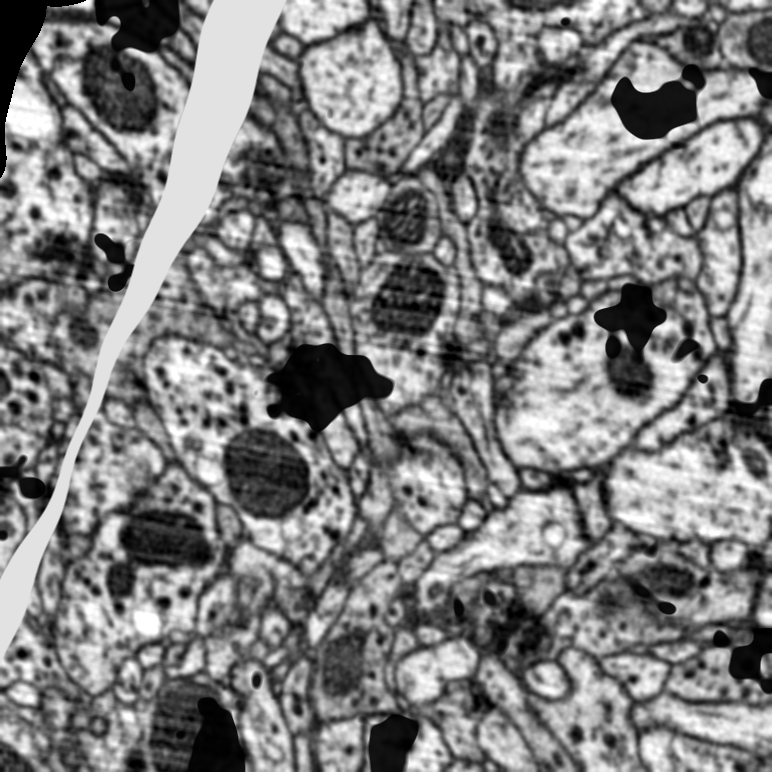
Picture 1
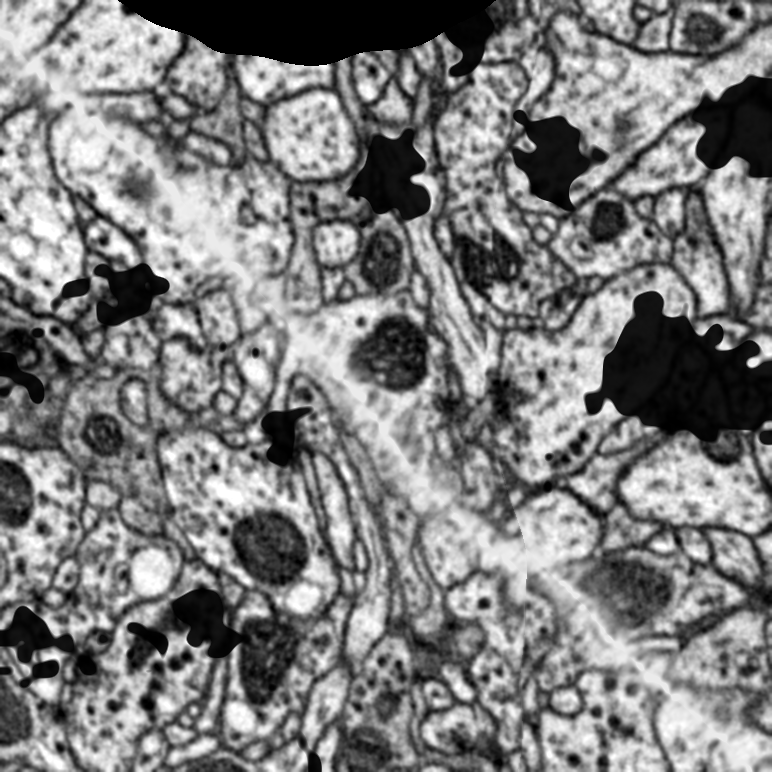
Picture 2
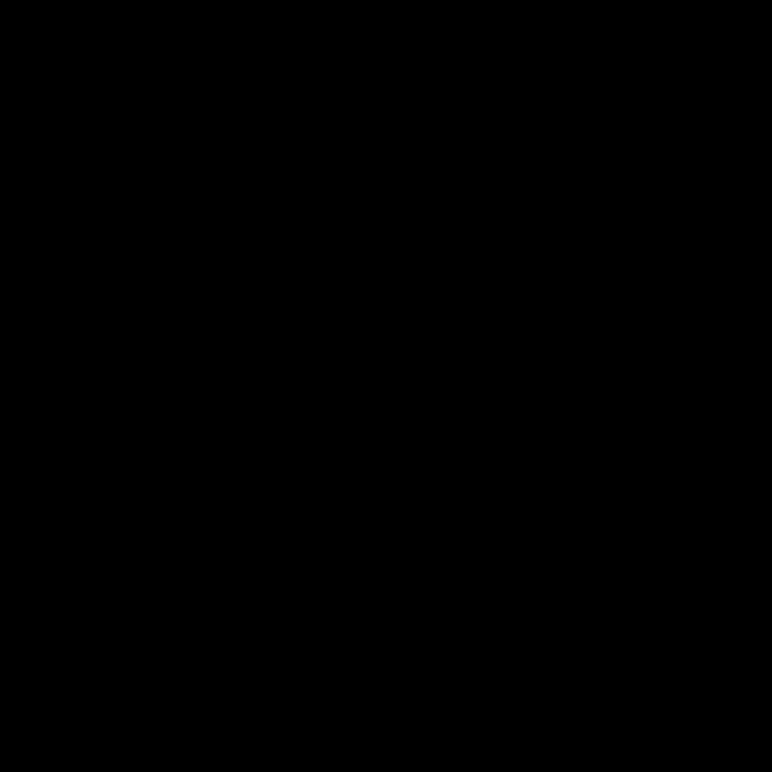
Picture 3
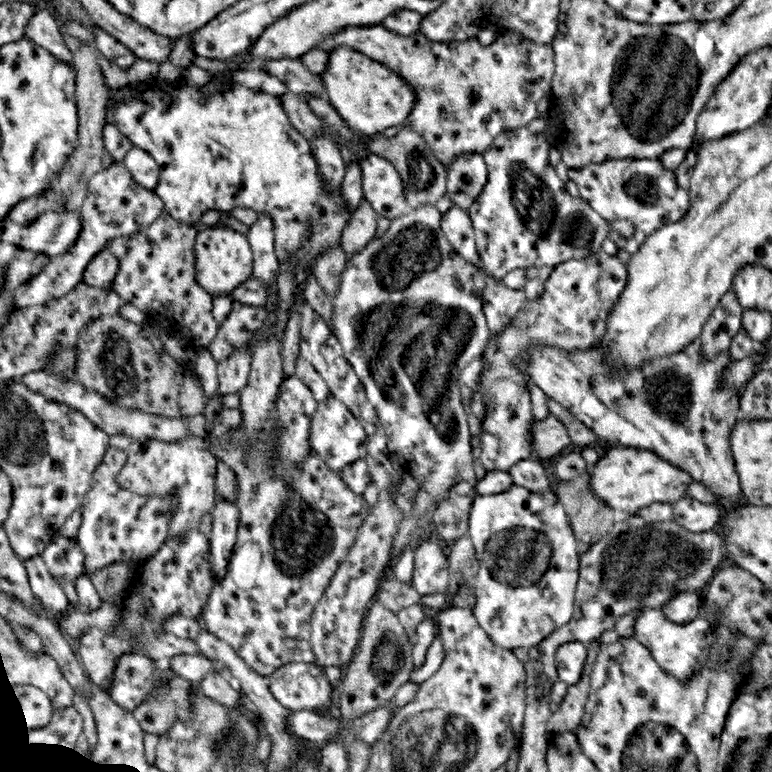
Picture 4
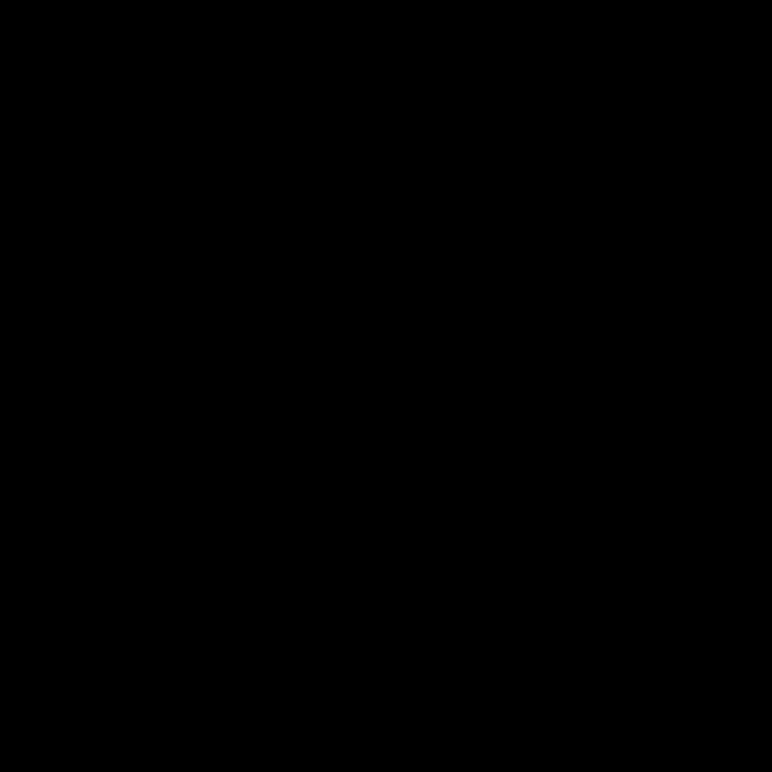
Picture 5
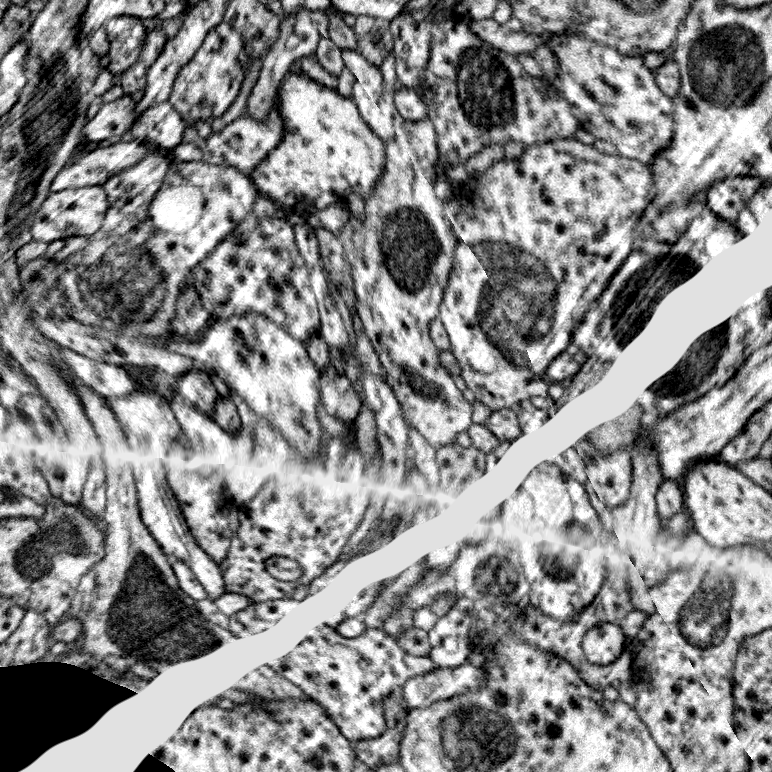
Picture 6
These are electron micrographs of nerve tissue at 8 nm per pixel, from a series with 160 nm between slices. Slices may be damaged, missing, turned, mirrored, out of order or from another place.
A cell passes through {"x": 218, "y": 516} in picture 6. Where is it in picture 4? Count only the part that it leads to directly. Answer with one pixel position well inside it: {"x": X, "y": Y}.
{"x": 184, "y": 470}

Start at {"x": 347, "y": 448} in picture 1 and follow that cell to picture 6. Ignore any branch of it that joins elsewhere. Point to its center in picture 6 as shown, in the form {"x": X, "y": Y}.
{"x": 338, "y": 395}

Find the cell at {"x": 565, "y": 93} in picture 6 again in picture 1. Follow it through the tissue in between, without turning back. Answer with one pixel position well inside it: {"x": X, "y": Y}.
{"x": 617, "y": 241}

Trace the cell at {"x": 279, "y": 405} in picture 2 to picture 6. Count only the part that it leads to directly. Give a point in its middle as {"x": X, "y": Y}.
{"x": 394, "y": 273}

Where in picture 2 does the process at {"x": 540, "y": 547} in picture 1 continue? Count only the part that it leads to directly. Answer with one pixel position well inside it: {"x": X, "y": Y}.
{"x": 554, "y": 527}

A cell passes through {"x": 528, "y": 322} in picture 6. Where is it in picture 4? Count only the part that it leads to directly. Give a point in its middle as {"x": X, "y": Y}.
{"x": 571, "y": 314}

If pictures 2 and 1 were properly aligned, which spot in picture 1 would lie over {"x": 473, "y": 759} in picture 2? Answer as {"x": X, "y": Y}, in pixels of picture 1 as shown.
{"x": 443, "y": 698}

